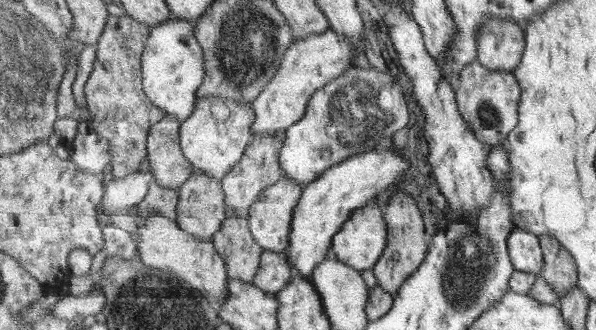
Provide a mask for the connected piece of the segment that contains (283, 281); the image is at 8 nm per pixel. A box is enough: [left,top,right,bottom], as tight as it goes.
[255,250,294,294]

